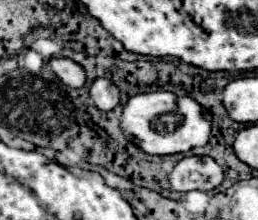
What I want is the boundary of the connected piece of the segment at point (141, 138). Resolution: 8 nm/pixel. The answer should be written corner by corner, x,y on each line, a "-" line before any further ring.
168,91
140,93
128,99
120,115
120,127
124,137
138,145
148,155
172,155
186,153
194,147
202,147
210,137
210,115
190,97
178,97

